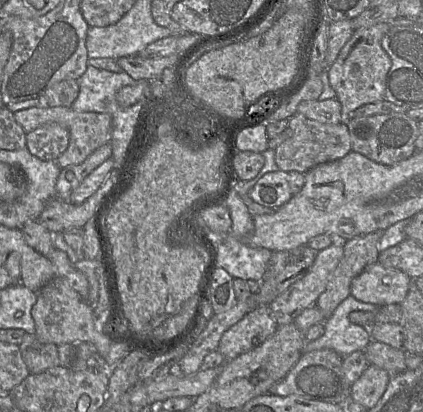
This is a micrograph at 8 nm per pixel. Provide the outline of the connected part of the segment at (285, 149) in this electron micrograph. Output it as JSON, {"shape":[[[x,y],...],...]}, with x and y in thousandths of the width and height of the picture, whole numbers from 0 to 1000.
{"shape":[[[700,274],[683,289],[690,330],[650,362],[650,391],[662,413],[723,420],[745,403],[799,388],[832,367],[820,289],[801,301],[768,301]]]}

